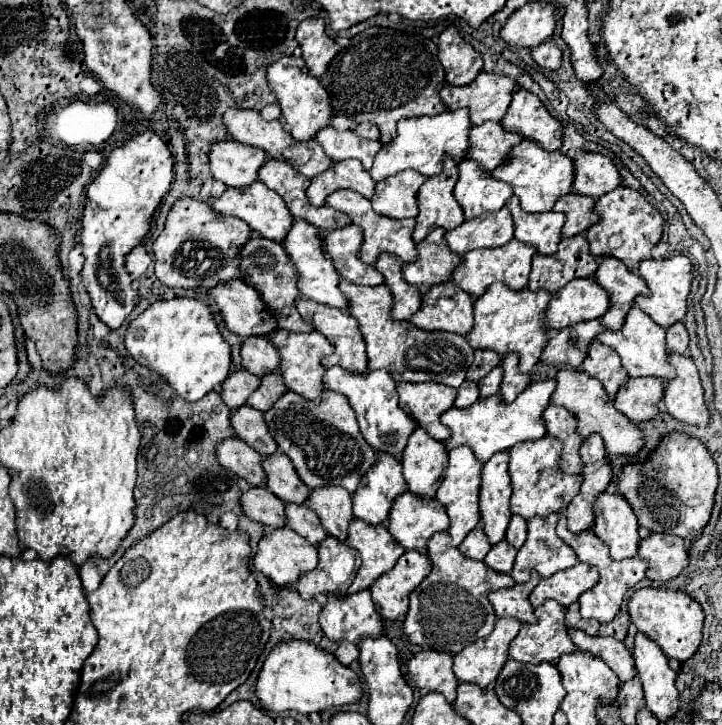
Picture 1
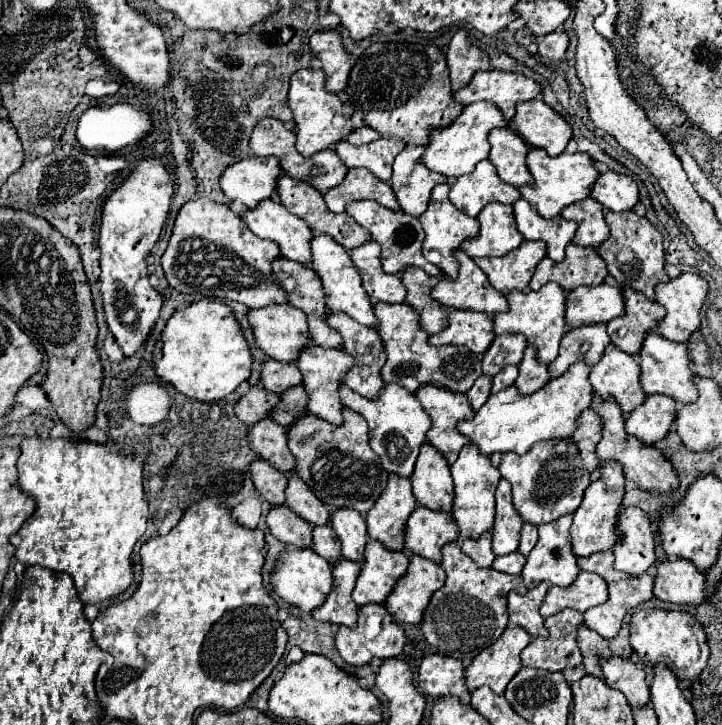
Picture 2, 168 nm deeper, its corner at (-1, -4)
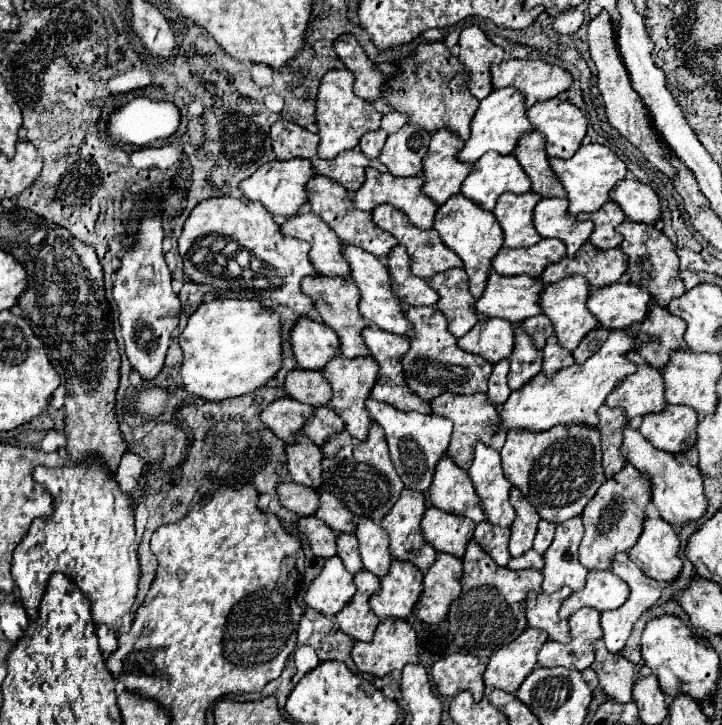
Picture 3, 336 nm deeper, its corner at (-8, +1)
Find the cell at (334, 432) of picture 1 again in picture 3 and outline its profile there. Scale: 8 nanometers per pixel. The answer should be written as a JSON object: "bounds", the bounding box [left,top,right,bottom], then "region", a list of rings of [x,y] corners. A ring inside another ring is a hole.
{"bounds":[321,424,403,522],"region":[[[379,424],[371,426],[369,438],[365,442],[353,438],[347,430],[343,430],[341,434],[333,436],[327,442],[327,446],[323,446],[321,450],[325,454],[325,458],[323,458],[323,486],[325,486],[325,490],[335,494],[339,500],[343,500],[347,504],[347,508],[357,518],[369,516],[373,522],[381,522],[385,518],[385,514],[389,512],[389,508],[393,508],[393,504],[399,500],[401,490],[403,490],[403,482],[401,482],[401,478],[397,476],[397,472],[393,468],[393,462],[389,458],[389,448],[387,448],[387,442],[385,442],[385,434],[379,428]]]}

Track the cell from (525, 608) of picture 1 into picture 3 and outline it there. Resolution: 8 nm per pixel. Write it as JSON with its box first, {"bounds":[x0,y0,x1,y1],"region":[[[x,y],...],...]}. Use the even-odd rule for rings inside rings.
{"bounds":[527,588,573,642],"region":[[[561,588],[559,592],[553,592],[553,594],[529,592],[529,596],[527,596],[527,620],[529,620],[529,626],[547,632],[549,640],[569,642],[571,640],[569,624],[567,624],[567,620],[561,620],[557,612],[559,612],[563,600],[571,592],[573,592],[571,588]]]}

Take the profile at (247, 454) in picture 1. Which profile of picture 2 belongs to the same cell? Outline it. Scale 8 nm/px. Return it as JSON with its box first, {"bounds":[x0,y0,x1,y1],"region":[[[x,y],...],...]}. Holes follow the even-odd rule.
{"bounds":[250,459,286,505],"region":[[[254,459],[250,463],[250,475],[254,481],[256,491],[266,497],[270,505],[282,505],[284,503],[284,489],[286,489],[286,475],[278,473],[268,461]]]}

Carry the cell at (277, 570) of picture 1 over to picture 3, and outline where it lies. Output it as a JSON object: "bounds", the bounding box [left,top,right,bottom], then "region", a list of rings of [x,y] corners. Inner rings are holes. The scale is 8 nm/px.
{"bounds":[305,558,355,616],"region":[[[329,558],[321,574],[313,580],[305,594],[305,604],[323,612],[325,616],[335,616],[355,594],[353,576],[349,582],[349,572],[341,564],[341,558]]]}

